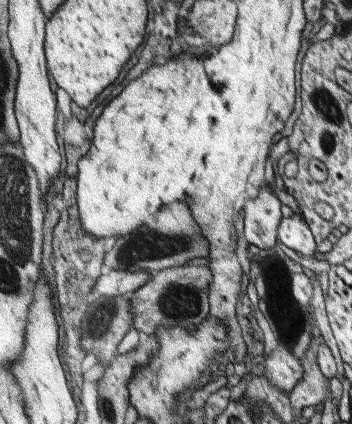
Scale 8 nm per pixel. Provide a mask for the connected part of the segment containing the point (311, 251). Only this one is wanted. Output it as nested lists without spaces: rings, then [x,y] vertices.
[[[299,215],[281,217],[278,225],[277,240],[295,250],[300,256],[310,258],[315,255],[317,242],[306,221]]]

